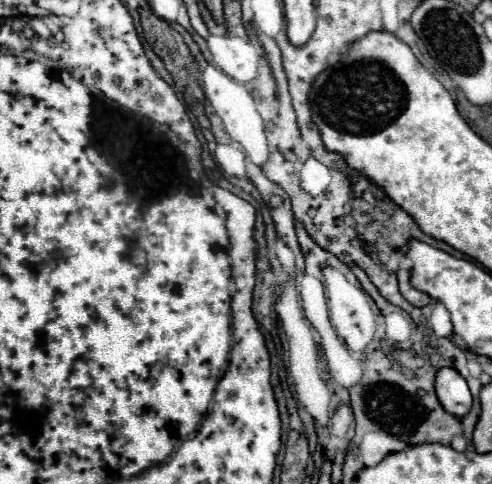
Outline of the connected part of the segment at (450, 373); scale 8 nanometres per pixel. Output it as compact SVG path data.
M440 368L434 378L436 396L444 410L456 418L464 418L472 408L472 394L466 380L452 368Z

